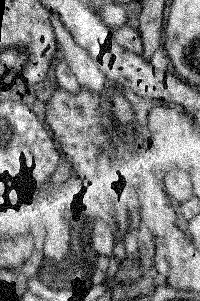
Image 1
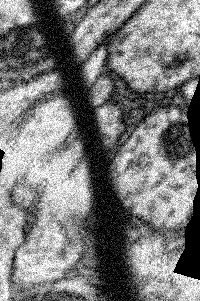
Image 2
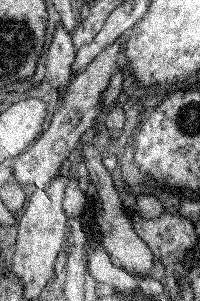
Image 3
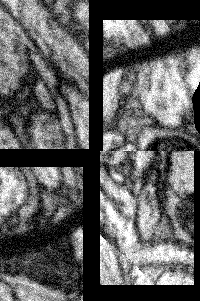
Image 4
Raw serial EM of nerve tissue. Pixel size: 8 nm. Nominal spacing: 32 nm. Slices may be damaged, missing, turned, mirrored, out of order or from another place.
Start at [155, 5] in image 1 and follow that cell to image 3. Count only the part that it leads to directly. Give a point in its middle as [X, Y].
[61, 51]

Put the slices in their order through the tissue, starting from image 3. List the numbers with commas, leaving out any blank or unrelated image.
3, 4, 2, 1

